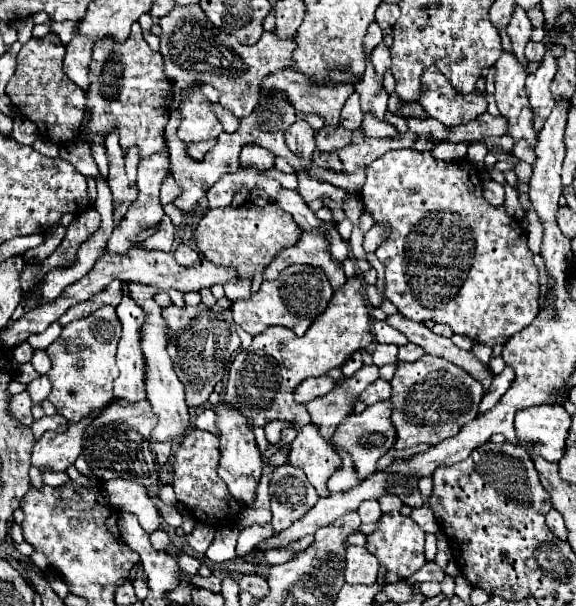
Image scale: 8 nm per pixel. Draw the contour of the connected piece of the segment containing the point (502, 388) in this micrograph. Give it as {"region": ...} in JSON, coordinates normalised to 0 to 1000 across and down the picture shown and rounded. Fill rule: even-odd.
{"region":[[[878,602],[872,616],[858,619],[854,639],[851,639],[851,645],[840,652],[840,658],[837,658],[837,665],[833,665],[833,682],[854,675],[854,672],[872,658],[872,652],[885,642],[889,629],[892,629],[892,609],[889,609],[885,602]]]}

